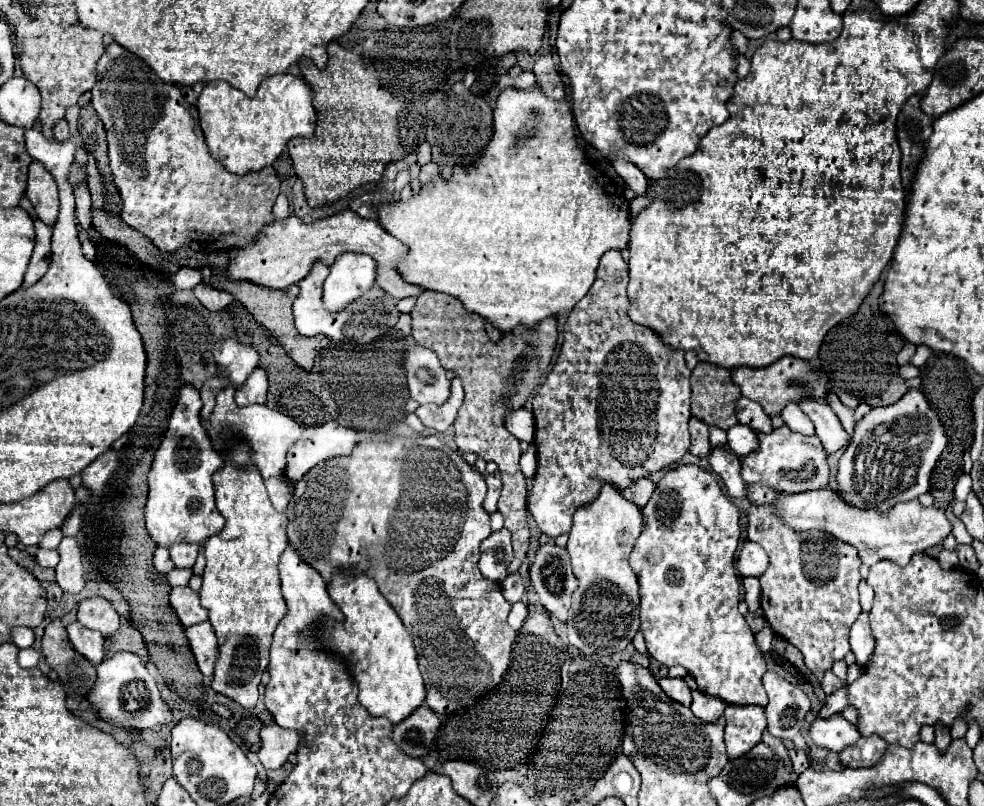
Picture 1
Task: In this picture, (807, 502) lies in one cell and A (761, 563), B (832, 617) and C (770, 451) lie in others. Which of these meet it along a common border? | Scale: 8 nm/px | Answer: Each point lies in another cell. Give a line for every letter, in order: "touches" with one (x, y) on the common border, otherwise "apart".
A: apart
B: touches (816, 529)
C: touches (803, 491)

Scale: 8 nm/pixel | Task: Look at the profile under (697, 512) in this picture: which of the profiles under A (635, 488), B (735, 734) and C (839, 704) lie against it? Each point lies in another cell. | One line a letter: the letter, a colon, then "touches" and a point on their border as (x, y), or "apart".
A: touches (650, 497)
B: touches (747, 704)
C: apart

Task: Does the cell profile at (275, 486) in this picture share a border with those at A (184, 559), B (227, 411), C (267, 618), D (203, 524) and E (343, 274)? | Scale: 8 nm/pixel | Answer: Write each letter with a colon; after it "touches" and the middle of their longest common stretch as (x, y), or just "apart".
A: apart
B: touches (274, 476)
C: touches (270, 499)
D: apart
E: apart

